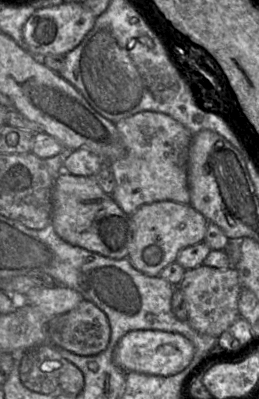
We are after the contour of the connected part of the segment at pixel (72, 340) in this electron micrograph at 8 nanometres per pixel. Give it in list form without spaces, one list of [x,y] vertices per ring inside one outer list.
[[[85,299],[74,309],[48,318],[47,331],[52,344],[80,356],[104,351],[110,338],[106,315]]]

